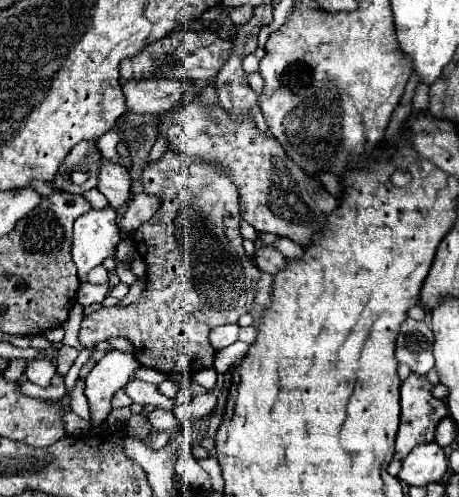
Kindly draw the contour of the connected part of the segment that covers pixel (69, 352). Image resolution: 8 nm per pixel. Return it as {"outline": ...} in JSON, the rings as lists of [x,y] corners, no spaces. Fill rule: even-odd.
{"outline":[[[61,346],[59,356],[57,356],[57,374],[59,374],[59,376],[67,376],[69,368],[73,366],[73,362],[75,362],[77,356],[79,356],[79,350],[77,350],[77,348]]]}

